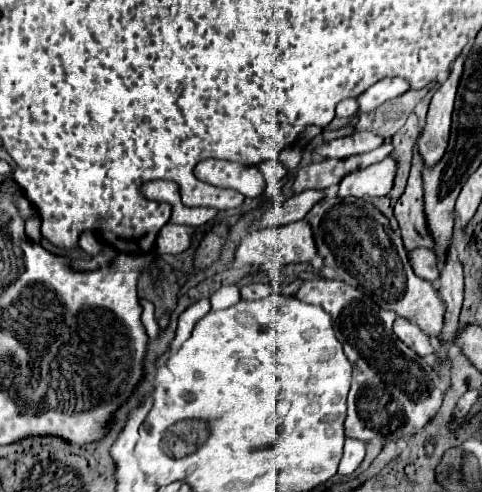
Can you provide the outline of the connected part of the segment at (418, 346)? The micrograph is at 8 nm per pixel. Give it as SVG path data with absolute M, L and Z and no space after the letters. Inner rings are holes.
M397 317L393 323L393 333L405 343L409 345L413 351L417 351L417 355L425 357L429 353L433 353L433 347L429 343L429 335L425 335L415 323L409 323L407 319Z

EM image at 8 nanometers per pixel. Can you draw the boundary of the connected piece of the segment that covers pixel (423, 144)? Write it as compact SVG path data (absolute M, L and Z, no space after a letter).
M459 57L455 61L451 75L435 91L435 95L431 99L429 113L427 113L427 125L421 131L419 141L417 141L419 155L421 155L423 165L427 169L435 167L441 161L441 157L445 155L445 147L447 147L447 141L450 137L453 101L455 101L457 83L461 79L461 71L463 71L463 57Z

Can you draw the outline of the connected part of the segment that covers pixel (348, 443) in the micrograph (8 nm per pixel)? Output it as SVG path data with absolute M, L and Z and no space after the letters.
M345 437L345 449L339 463L339 475L351 475L363 461L363 457L365 457L365 443L361 443L359 439Z

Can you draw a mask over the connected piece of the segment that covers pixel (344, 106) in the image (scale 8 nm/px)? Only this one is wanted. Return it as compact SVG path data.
M355 98L345 99L339 102L335 109L336 117L348 118L355 116L358 111L358 103Z

